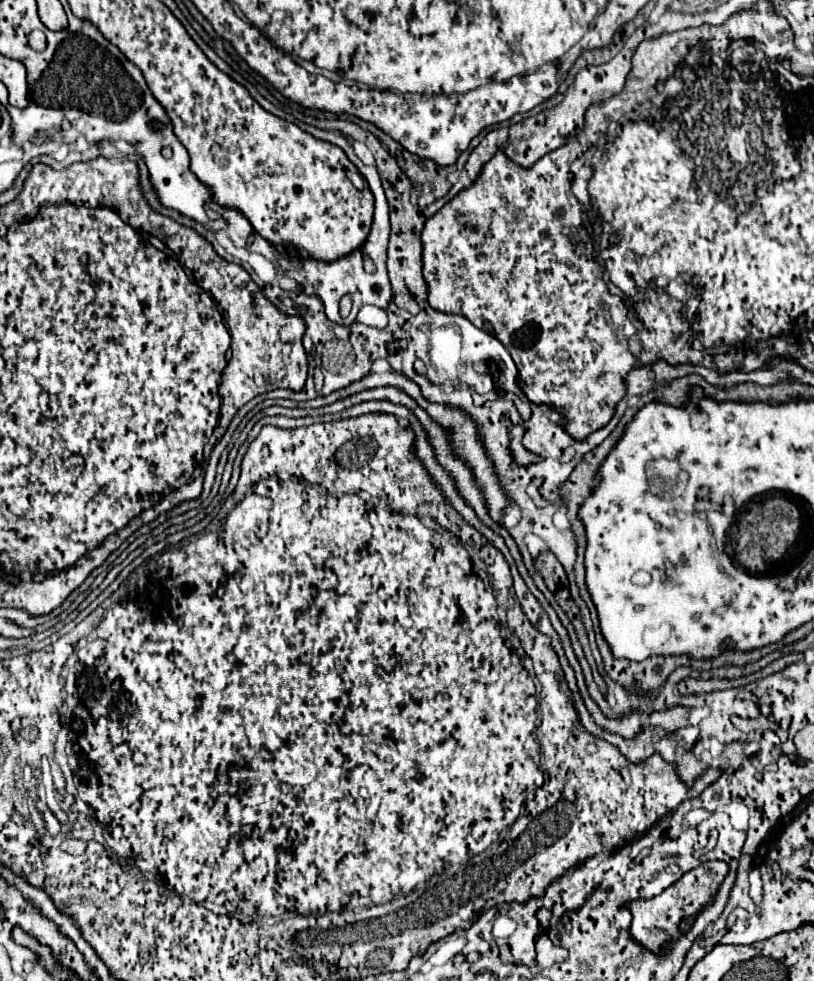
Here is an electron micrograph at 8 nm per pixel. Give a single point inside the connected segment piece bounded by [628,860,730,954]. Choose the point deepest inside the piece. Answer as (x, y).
(656, 922)

